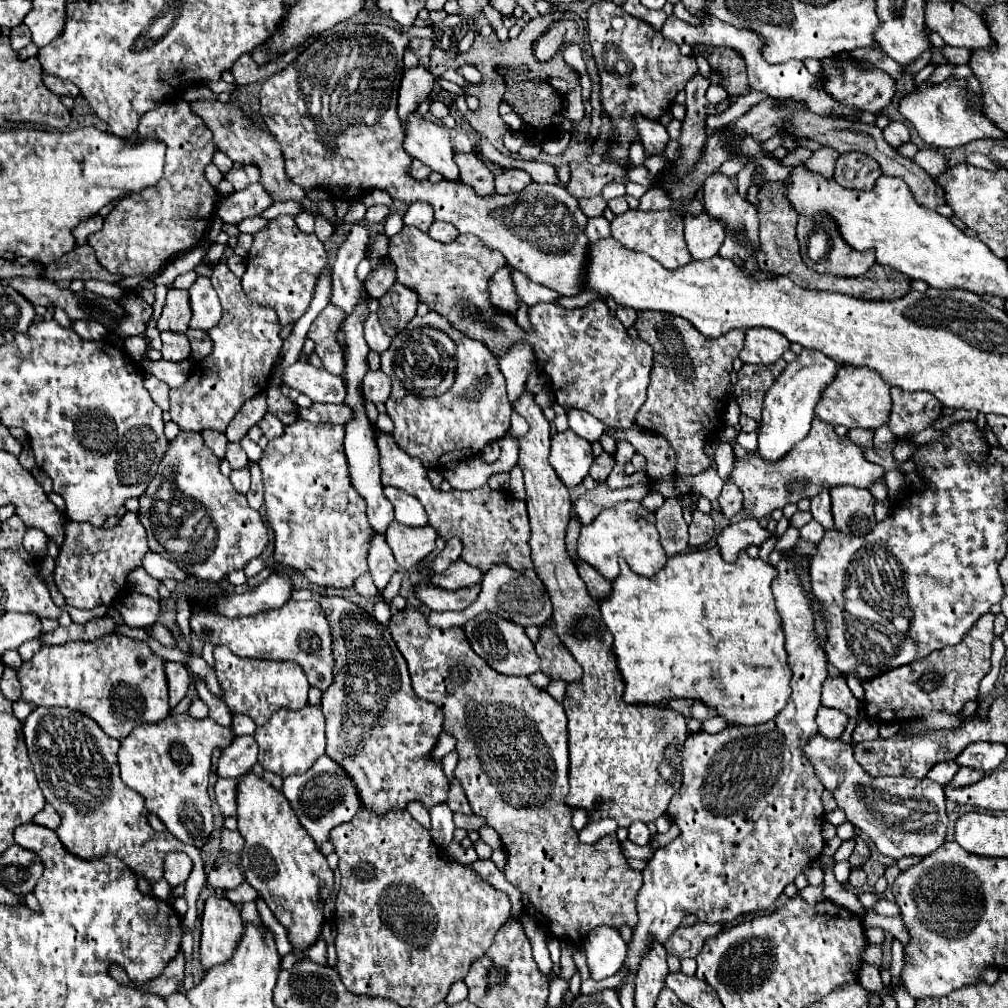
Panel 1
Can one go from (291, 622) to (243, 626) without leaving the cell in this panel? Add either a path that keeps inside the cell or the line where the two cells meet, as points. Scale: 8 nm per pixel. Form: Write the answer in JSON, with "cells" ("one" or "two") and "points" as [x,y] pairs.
{"cells":"one","points":[[267,632]]}

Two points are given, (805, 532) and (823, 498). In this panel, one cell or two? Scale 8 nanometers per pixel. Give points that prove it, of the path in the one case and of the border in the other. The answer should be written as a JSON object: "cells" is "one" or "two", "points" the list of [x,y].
{"cells":"two","points":[[813,518],[816,521],[818,521],[820,525],[822,525],[825,532]]}

